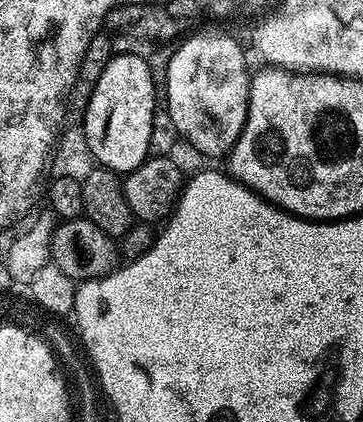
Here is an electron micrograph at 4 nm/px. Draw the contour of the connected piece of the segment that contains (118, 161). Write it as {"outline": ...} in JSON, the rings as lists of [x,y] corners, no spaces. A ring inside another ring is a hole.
{"outline":[[[127,53],[111,56],[101,66],[91,89],[90,99],[85,102],[84,122],[90,155],[101,168],[113,169],[119,175],[128,174],[140,167],[150,153],[155,103],[149,60]]]}

